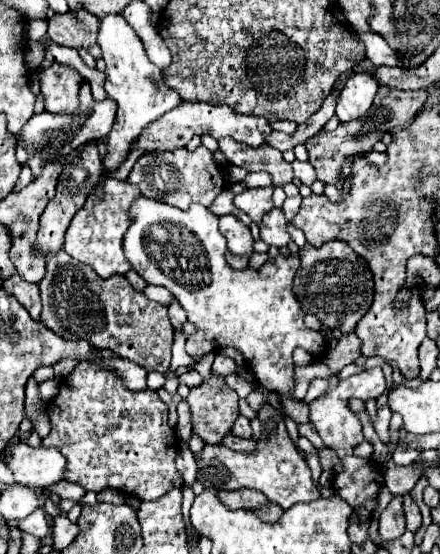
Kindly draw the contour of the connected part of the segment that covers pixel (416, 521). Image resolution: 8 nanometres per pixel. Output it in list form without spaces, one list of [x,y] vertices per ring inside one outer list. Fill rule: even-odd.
[[[409,493],[403,495],[403,509],[405,509],[405,517],[407,517],[407,529],[415,533],[421,525],[421,513],[419,513],[419,509]]]

